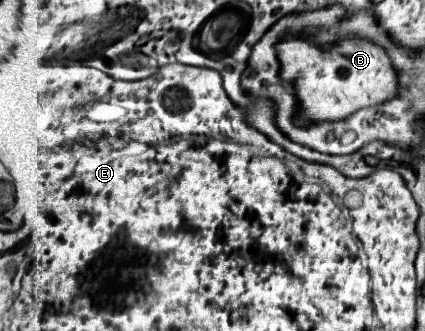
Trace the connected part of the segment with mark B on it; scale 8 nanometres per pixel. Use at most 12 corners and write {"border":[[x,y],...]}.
{"border":[[366,38],[276,44],[296,126],[346,120],[397,95],[388,52]]}

